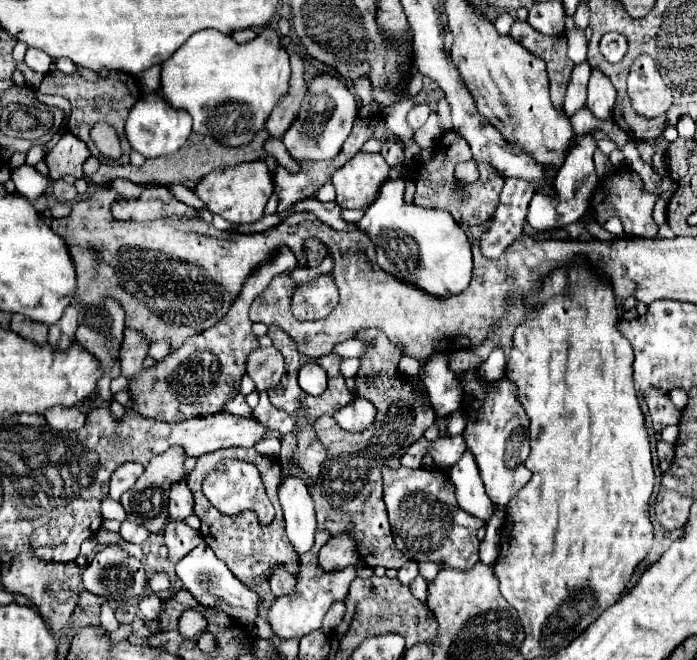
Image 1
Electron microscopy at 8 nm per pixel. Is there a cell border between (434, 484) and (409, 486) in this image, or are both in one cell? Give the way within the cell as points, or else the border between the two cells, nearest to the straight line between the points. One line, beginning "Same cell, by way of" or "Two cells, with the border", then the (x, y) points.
Same cell, by way of (434, 480)

